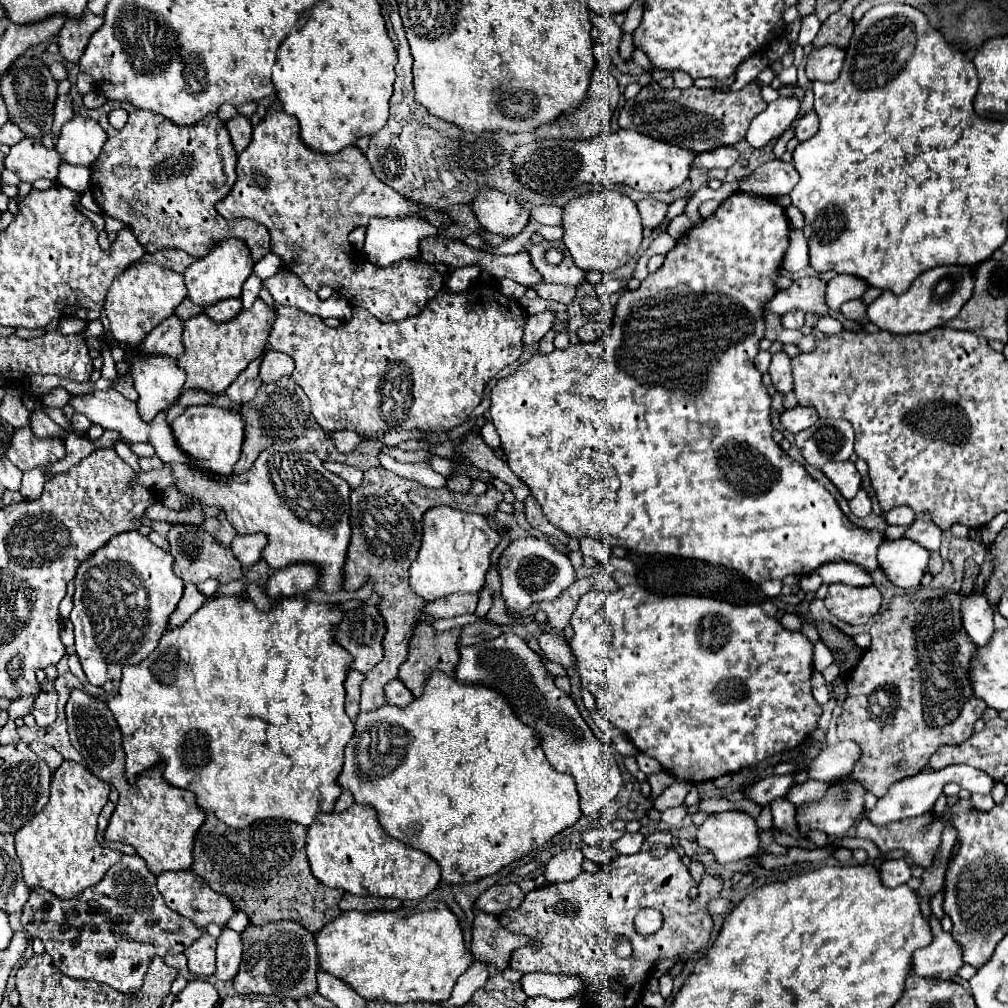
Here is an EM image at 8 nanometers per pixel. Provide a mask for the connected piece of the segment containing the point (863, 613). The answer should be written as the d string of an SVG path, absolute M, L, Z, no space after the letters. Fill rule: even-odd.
M834 583L828 587L824 603L828 611L838 619L850 625L864 625L878 613L882 605L882 595L874 585L852 587L844 583Z

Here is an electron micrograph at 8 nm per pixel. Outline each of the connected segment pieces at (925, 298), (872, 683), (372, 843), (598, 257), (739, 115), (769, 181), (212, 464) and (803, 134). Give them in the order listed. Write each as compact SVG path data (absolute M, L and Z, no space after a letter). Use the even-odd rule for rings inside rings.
M960 265L934 267L916 277L910 289L902 295L884 291L872 305L868 305L866 319L874 323L878 329L894 335L928 333L930 329L942 327L946 321L954 319L956 313L962 309L962 305L970 299L972 289L974 289L974 269Z
M922 589L922 591L912 591L908 595L900 595L900 597L892 599L888 609L880 615L880 619L870 629L872 645L864 651L862 661L846 677L846 689L848 691L846 691L846 701L842 703L842 713L838 717L838 739L850 739L850 741L860 745L862 759L856 761L852 775L854 775L856 781L864 783L866 789L870 793L874 793L876 797L884 797L888 793L890 785L902 781L904 777L910 777L910 775L916 775L916 773L924 771L924 767L928 765L928 759L936 751L936 747L940 747L940 745L960 745L966 739L970 739L970 735L974 733L974 723L982 717L982 713L986 709L986 703L982 699L974 697L974 693L970 691L970 683L966 683L968 681L968 675L966 675L968 673L968 663L970 663L970 659L974 655L976 645L974 645L974 641L970 641L968 633L962 627L960 601L962 601L960 593L946 593L944 589Z
M352 805L342 813L324 813L308 827L306 853L312 875L330 889L344 889L352 895L394 897L400 901L418 901L440 883L440 867L422 851L388 837L380 827L376 813L368 805Z
M600 191L586 193L578 199L572 199L564 207L564 245L570 251L574 263L584 271L600 271L612 273L618 267L626 265L642 243L642 223L636 203L618 193L618 191Z
M650 83L646 87L642 87L642 91L634 99L626 101L626 105L620 111L618 123L622 129L632 129L632 131L644 133L652 139L666 141L670 145L678 145L678 147L688 149L692 153L704 153L704 151L712 151L722 145L734 145L738 141L742 141L746 137L746 129L750 127L750 121L758 113L762 113L762 109L766 109L766 105L768 103L762 99L760 87L756 83L748 83L744 89L734 91L734 93L718 93L712 89L698 89L698 87L664 89L658 83Z
M774 159L758 167L752 175L744 177L740 181L740 191L762 197L774 197L774 195L788 195L796 183L798 183L798 171L794 169L794 165Z
M210 405L186 407L186 411L172 423L172 435L178 447L188 455L188 463L200 471L226 477L232 473L234 463L240 457L242 439L244 439L244 423L240 413L218 409Z
M808 111L796 125L796 139L806 141L818 131L818 115L814 111Z

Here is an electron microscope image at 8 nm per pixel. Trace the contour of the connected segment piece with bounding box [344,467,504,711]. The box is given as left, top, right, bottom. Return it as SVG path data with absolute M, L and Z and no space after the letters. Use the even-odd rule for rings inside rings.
M370 467L364 471L362 485L352 489L350 493L350 527L352 527L352 541L348 549L348 559L344 565L344 589L348 587L360 589L366 581L372 581L374 593L380 595L378 611L386 623L386 637L384 645L384 659L374 665L366 679L362 681L362 701L360 709L370 711L378 709L386 703L384 685L398 677L398 667L406 661L408 655L408 641L414 635L414 625L422 621L424 599L410 591L408 587L408 569L420 549L422 539L422 517L426 509L448 505L460 511L480 513L486 517L488 525L498 531L500 525L494 521L494 513L502 503L502 493L498 489L488 489L484 495L470 495L470 493L452 493L446 487L430 489L414 479L404 479L392 471L382 467Z

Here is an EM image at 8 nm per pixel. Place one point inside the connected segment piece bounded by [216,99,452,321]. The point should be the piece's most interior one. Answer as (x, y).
(309, 202)

